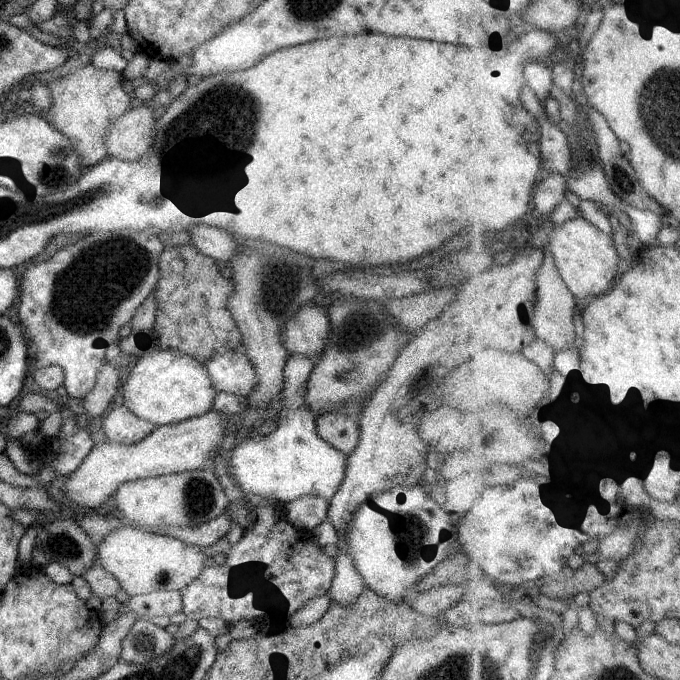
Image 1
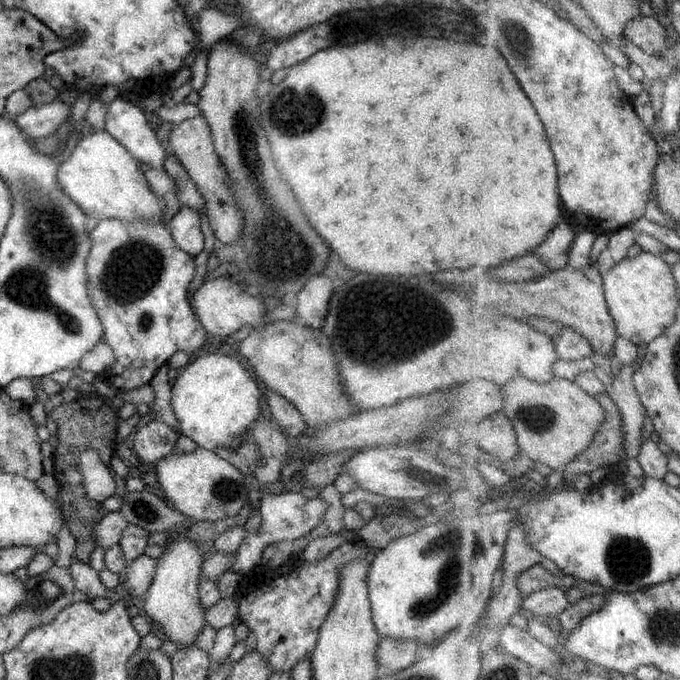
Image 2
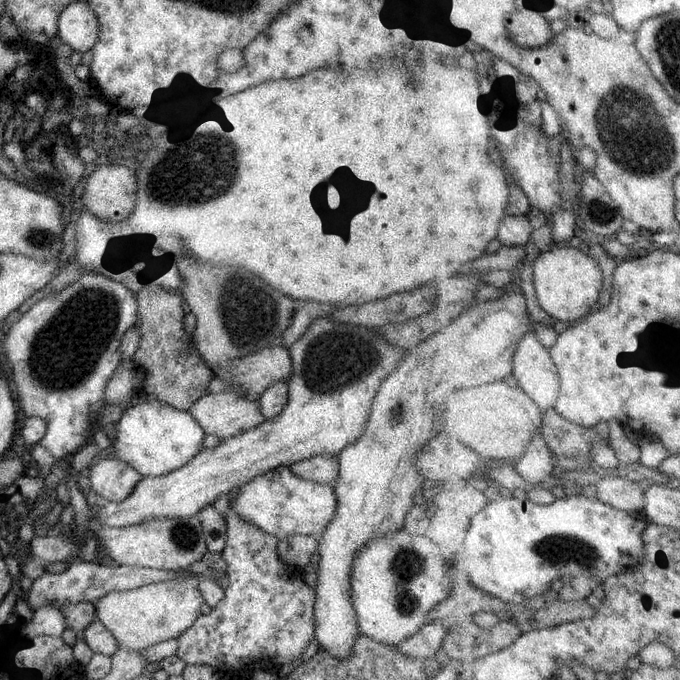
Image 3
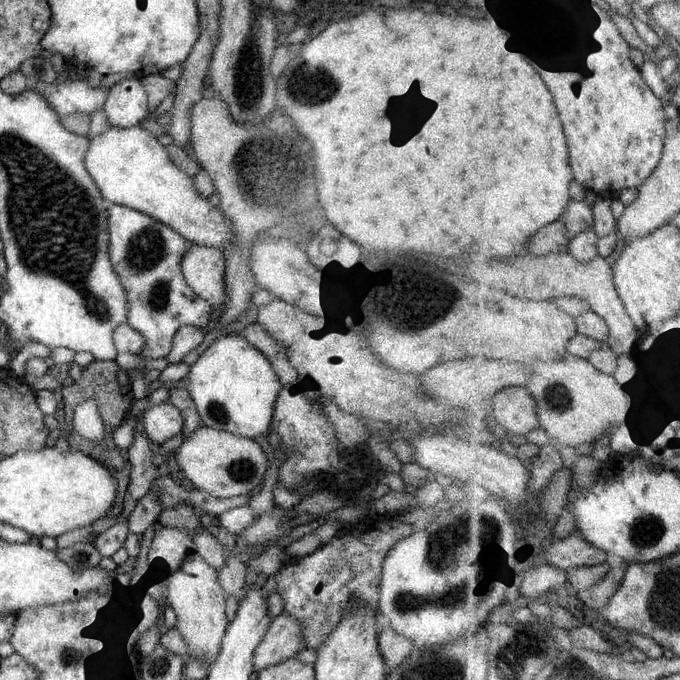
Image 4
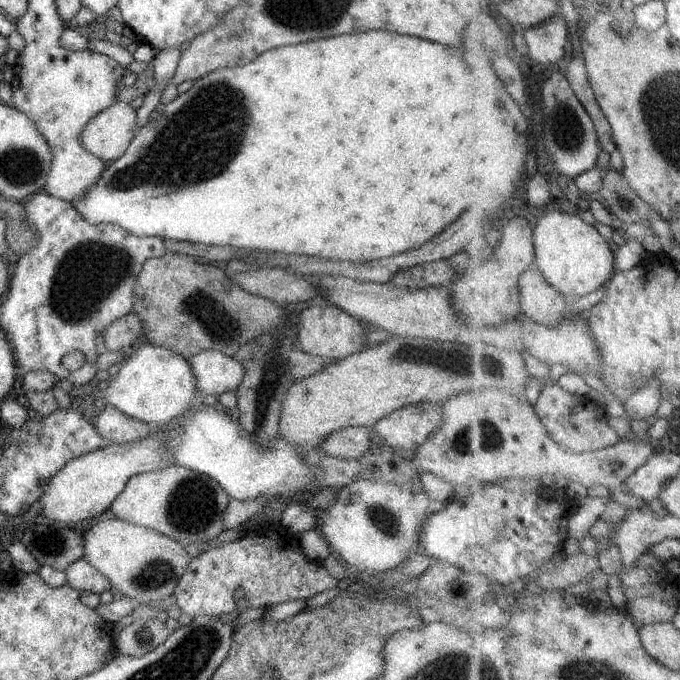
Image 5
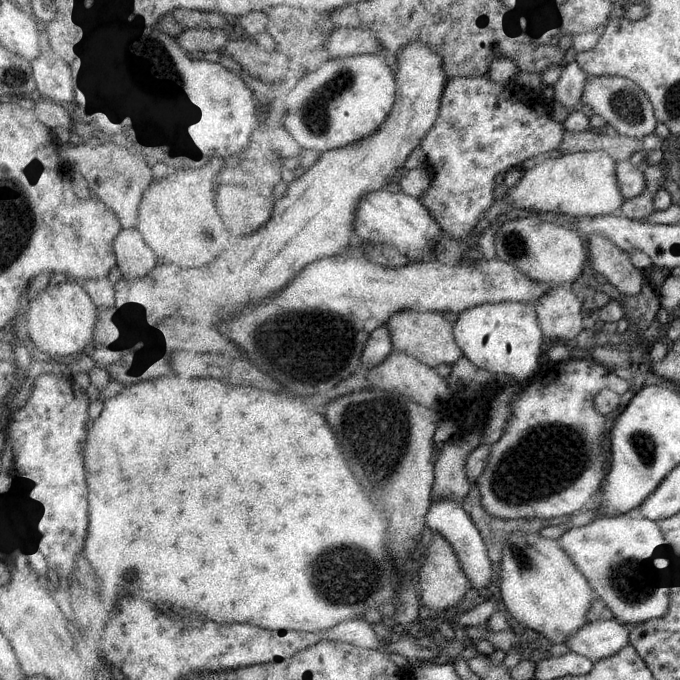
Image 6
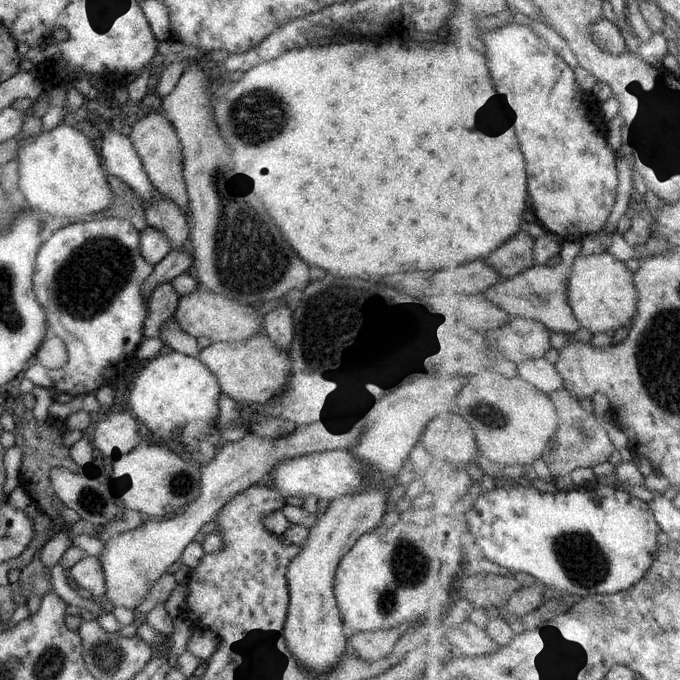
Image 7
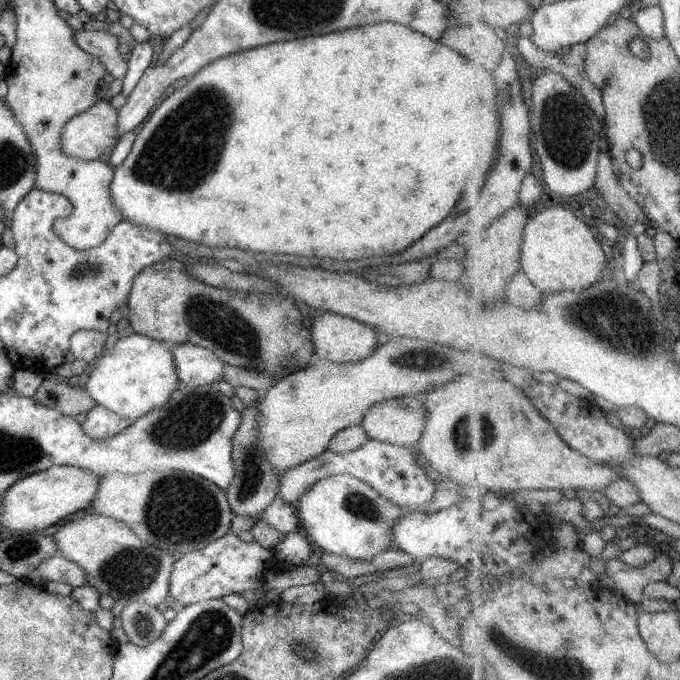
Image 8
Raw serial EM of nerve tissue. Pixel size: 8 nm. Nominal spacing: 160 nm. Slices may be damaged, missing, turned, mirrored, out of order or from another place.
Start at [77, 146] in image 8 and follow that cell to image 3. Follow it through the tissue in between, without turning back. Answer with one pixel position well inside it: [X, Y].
[111, 191]

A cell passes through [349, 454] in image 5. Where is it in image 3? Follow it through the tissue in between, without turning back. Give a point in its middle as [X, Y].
[321, 469]

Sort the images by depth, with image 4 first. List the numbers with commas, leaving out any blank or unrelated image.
4, 2, 7, 6, 3, 1, 5, 8

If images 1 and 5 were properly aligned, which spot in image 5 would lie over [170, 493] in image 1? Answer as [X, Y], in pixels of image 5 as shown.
[170, 493]

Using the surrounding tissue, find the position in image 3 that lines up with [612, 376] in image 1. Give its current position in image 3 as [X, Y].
[587, 396]

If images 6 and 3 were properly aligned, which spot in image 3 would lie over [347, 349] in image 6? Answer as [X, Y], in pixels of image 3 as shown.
[303, 372]

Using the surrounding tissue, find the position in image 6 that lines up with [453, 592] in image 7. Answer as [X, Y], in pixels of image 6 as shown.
[274, 60]

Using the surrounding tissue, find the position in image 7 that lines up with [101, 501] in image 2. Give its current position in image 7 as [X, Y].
[71, 502]

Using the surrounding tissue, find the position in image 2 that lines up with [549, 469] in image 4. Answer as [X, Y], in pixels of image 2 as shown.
[543, 495]

